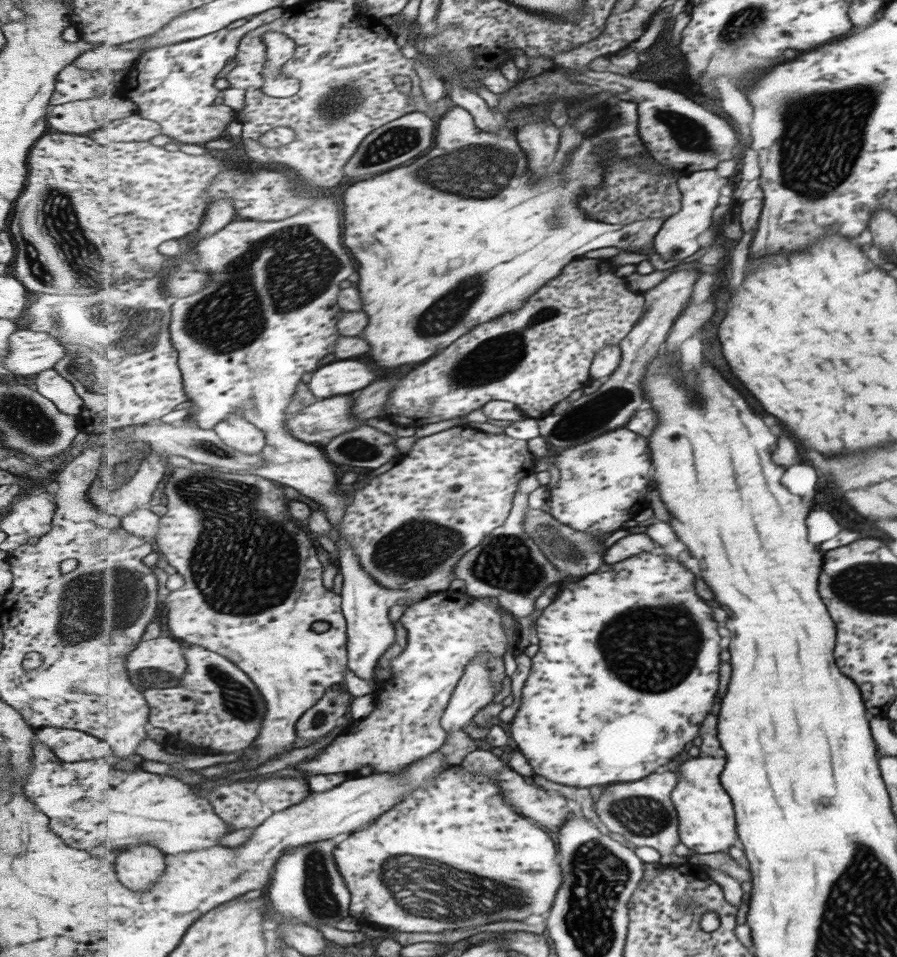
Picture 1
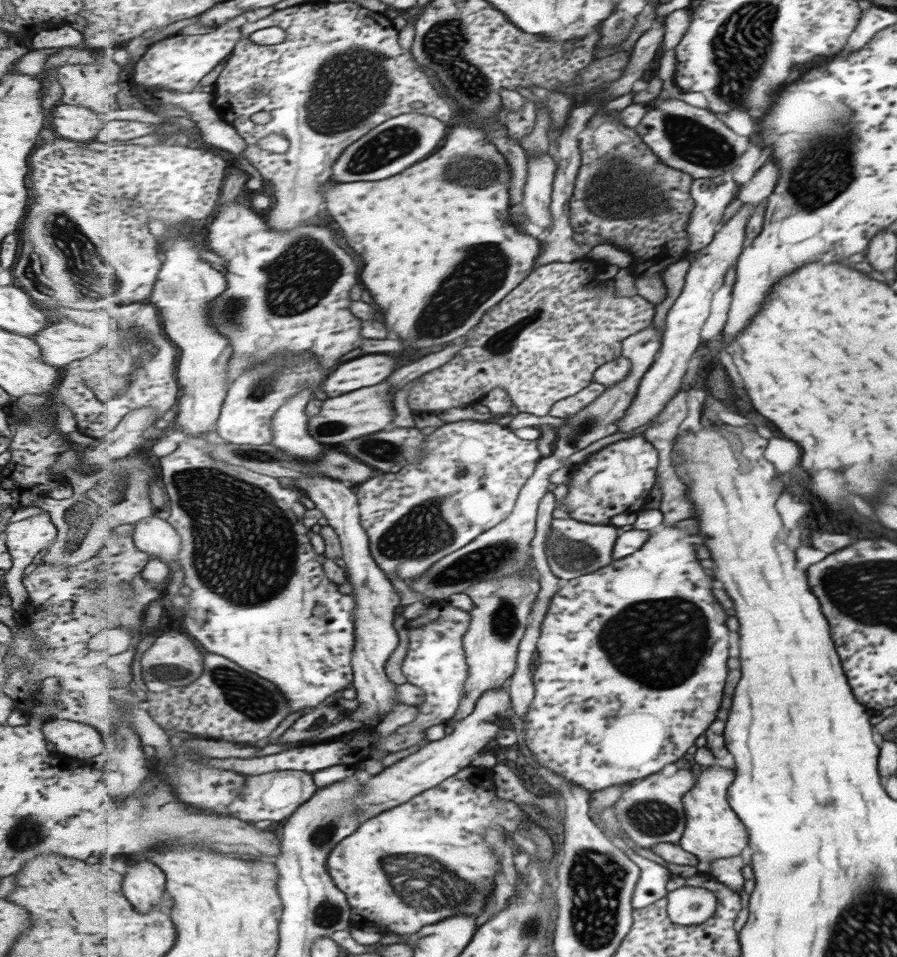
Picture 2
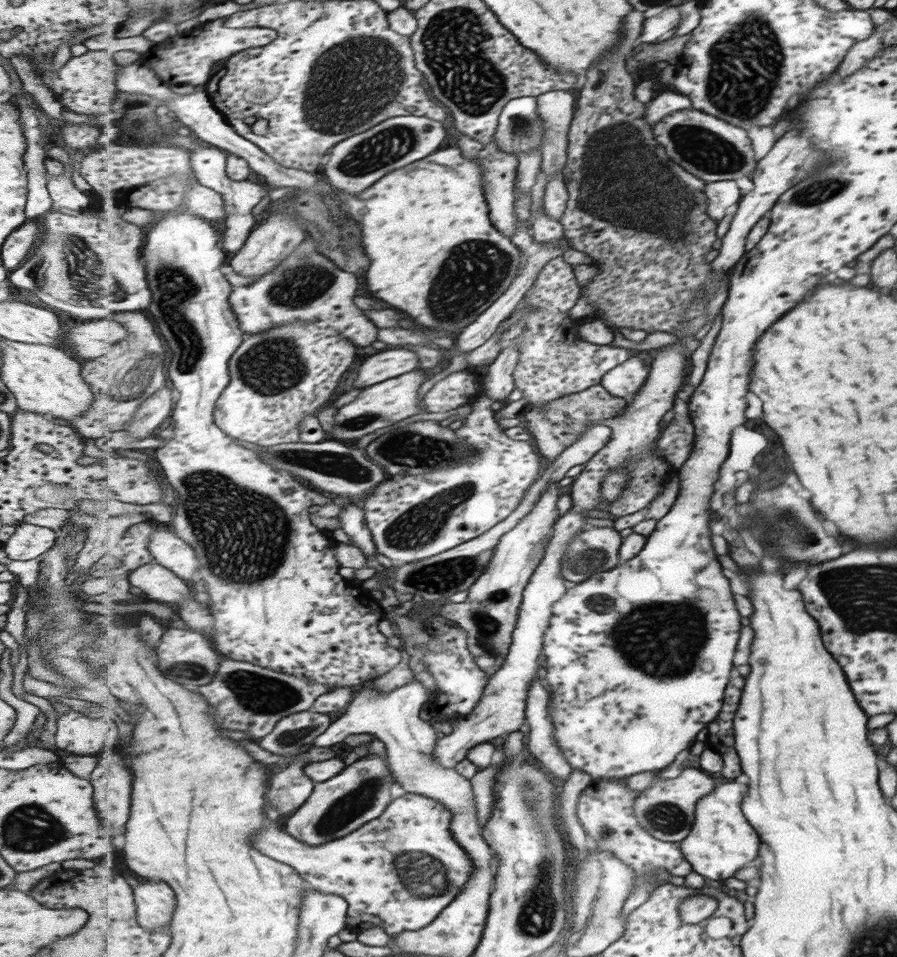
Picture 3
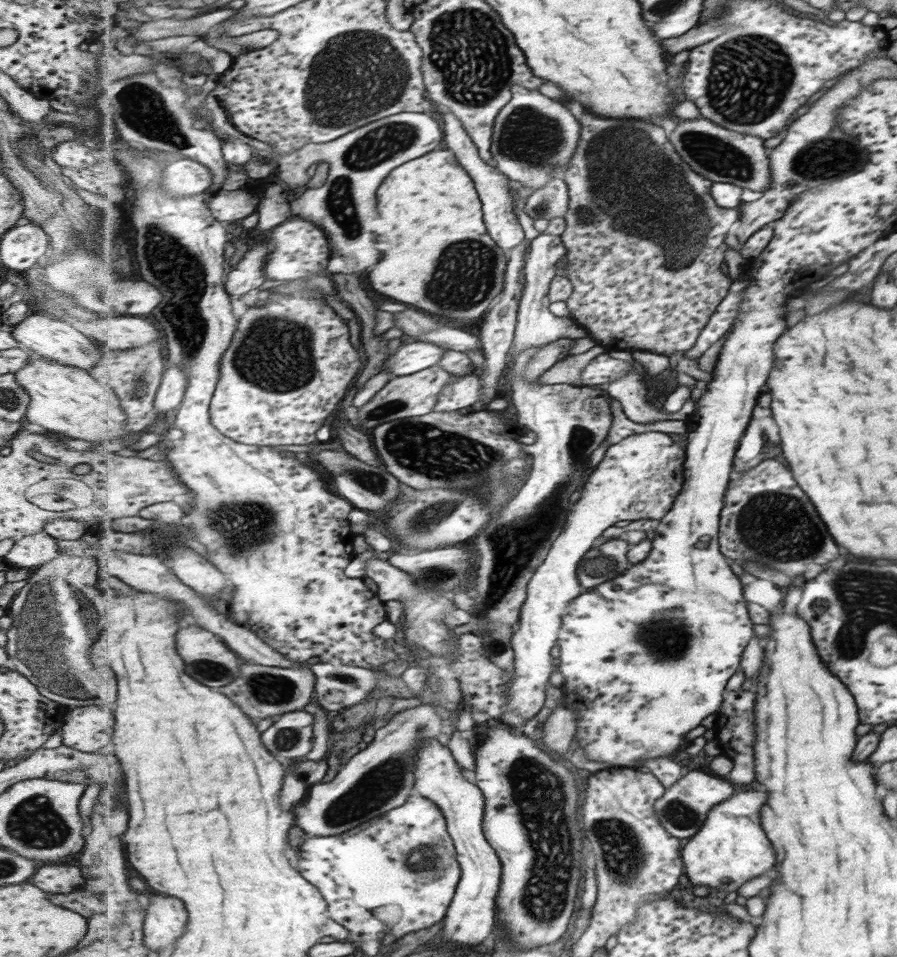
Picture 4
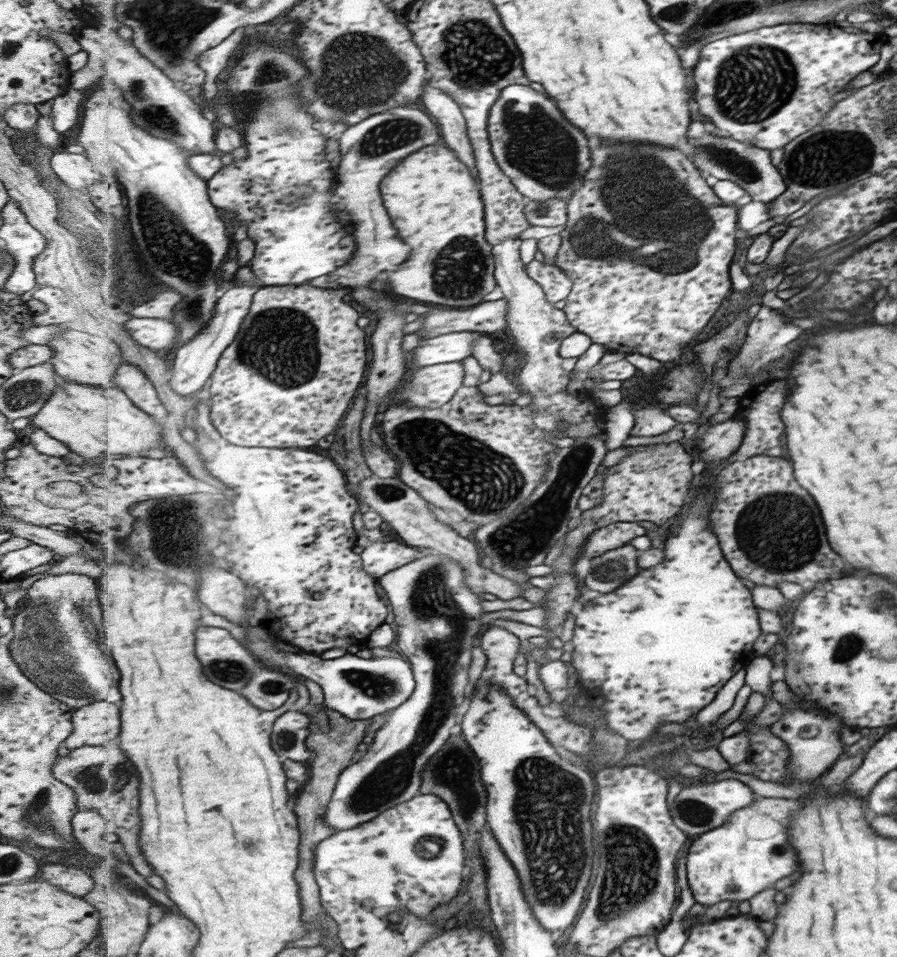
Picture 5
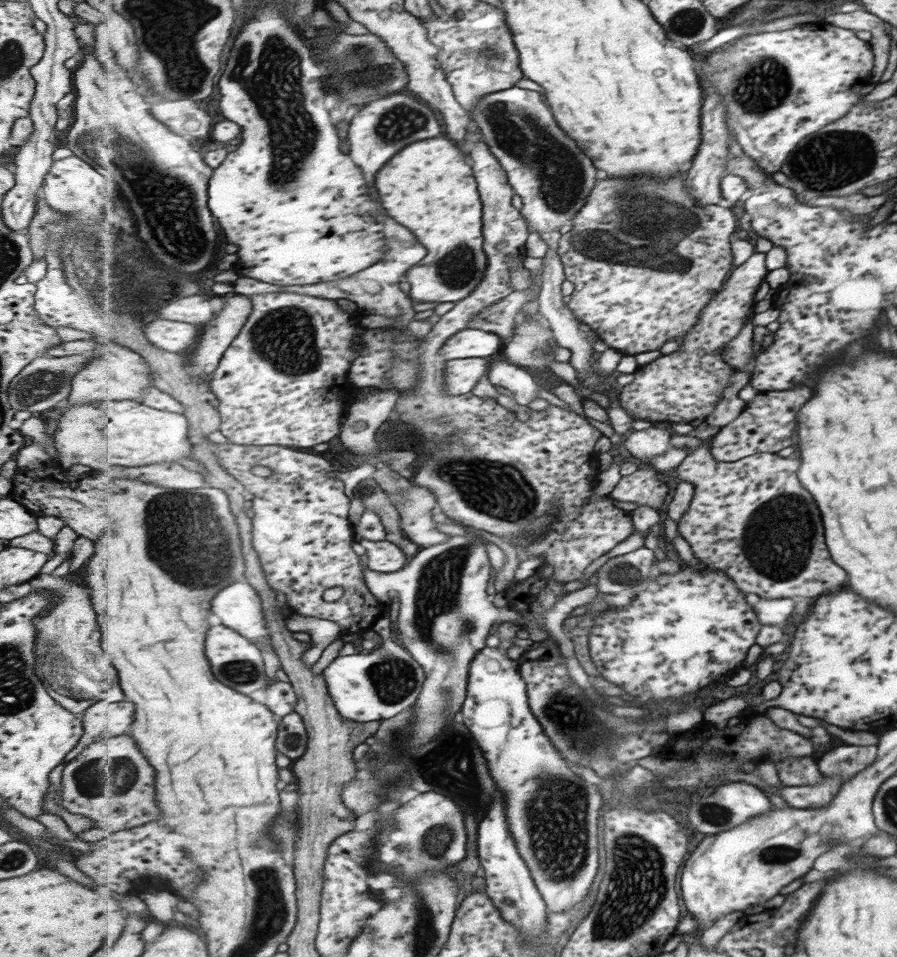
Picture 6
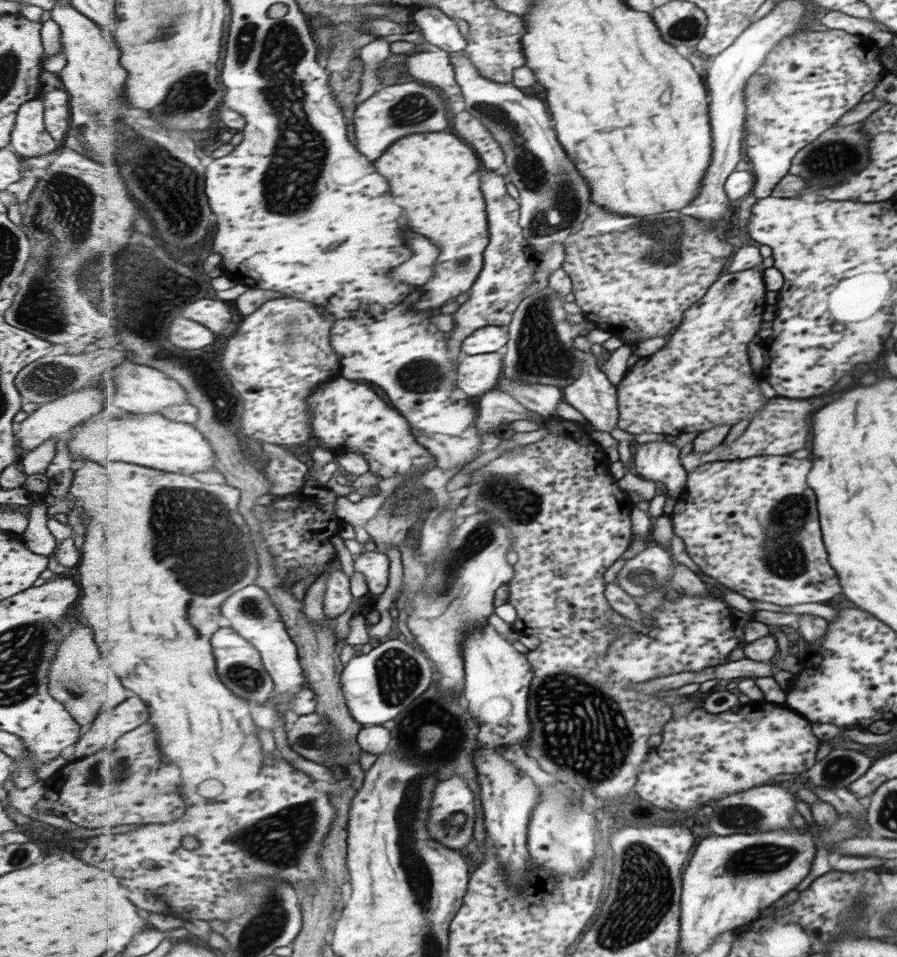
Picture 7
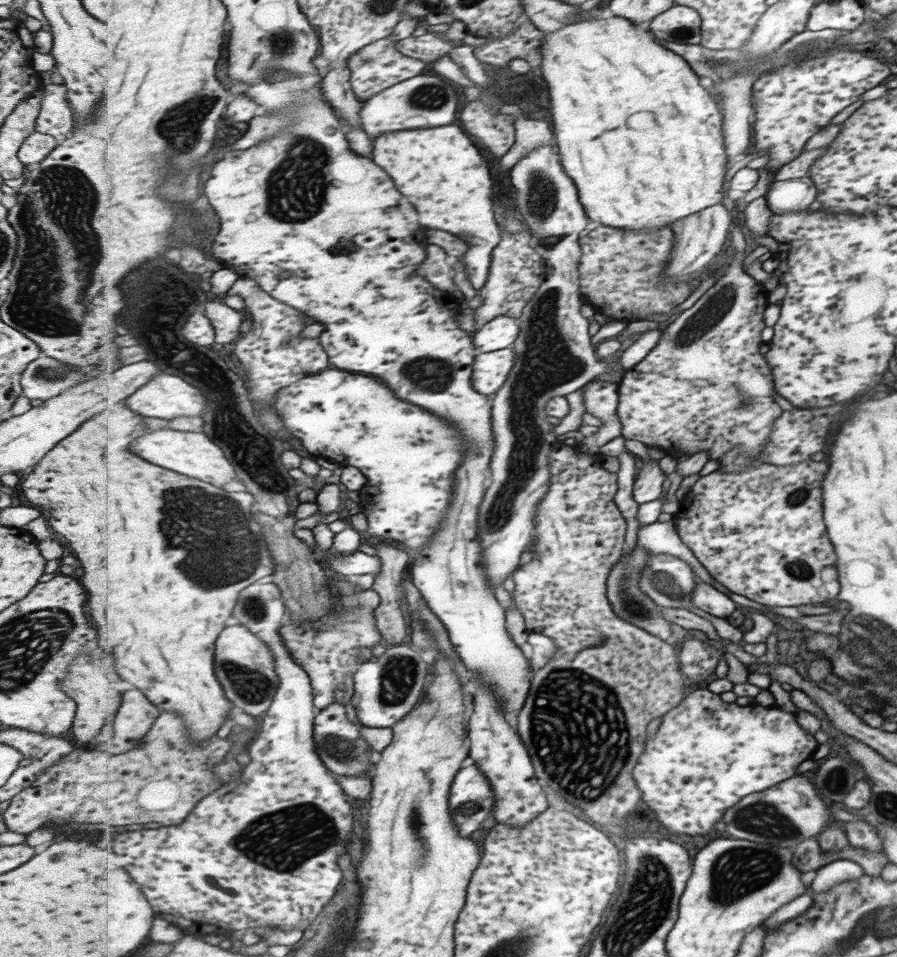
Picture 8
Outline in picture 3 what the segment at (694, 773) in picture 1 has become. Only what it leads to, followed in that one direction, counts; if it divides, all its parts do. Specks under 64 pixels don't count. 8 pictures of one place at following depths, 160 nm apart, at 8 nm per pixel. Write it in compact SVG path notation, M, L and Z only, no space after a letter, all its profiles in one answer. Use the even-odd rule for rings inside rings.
M744 779L719 785L711 794L704 796L696 806L696 821L690 835L682 840L682 852L693 865L697 874L711 880L733 878L737 871L760 858L762 840L743 812L744 798L750 786Z

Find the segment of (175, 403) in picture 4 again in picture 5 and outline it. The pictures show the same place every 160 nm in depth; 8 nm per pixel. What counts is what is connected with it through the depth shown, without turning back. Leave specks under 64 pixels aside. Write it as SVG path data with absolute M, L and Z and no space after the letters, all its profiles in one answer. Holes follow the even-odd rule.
M233 284L231 288L224 293L219 299L218 307L216 308L213 318L210 323L199 333L194 339L191 339L187 344L178 346L177 357L175 357L172 367L171 386L178 395L191 396L197 393L202 393L209 385L215 369L218 367L221 355L229 348L230 344L238 337L239 331L242 329L243 321L250 314L254 296L259 286L241 286L241 284Z

